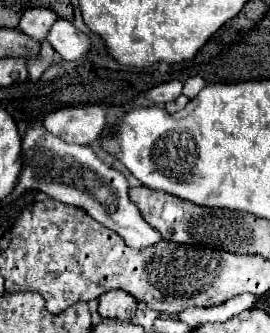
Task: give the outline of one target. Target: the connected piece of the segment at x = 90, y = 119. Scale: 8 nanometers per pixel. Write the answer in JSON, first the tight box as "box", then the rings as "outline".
{"box":[44,104,106,146],"outline":[[[98,104],[60,108],[44,118],[44,128],[50,134],[80,146],[90,146],[100,140],[106,126],[106,114]]]}

